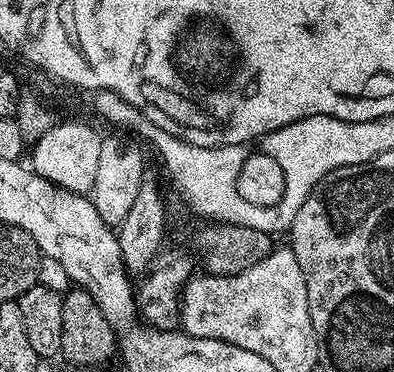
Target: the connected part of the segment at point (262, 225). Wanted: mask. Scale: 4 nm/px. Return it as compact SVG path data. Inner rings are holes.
M308 116L307 119L296 120L287 124L260 140L260 148L271 158L275 159L284 177L284 193L277 205L271 208L255 207L254 204L242 204L239 215L233 218L233 225L248 227L251 230L263 231L270 235L288 232L294 223L294 217L299 213L299 208L309 197L314 187L326 176L332 173L331 153L321 157L321 131L331 131L335 123L331 123L329 116ZM317 139L317 145L315 145Z

